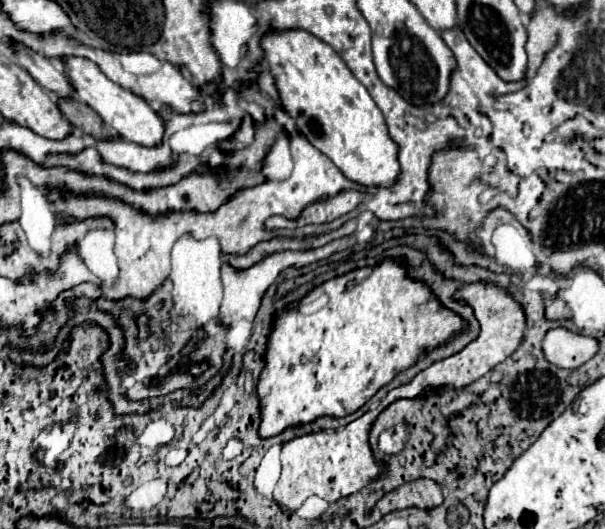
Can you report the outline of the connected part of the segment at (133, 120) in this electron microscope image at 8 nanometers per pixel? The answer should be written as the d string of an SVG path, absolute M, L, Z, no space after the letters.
M68 58L64 60L64 68L72 80L72 86L76 90L78 100L82 100L84 104L88 104L92 110L96 110L102 120L116 130L116 134L128 142L146 146L146 148L154 148L162 144L164 138L164 122L162 118L150 108L150 104L146 104L146 100L142 100L140 96L120 88L118 84L110 82L96 64L92 64L86 58Z

